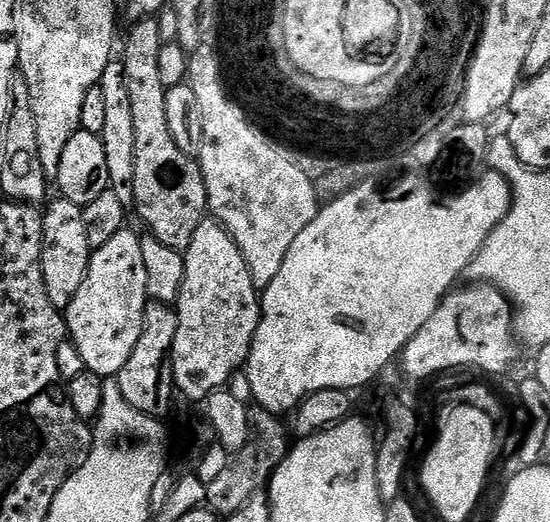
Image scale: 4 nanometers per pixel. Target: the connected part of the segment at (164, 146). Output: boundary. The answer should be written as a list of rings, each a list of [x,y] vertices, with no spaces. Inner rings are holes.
[[[155,16],[146,17],[135,22],[136,25],[128,33],[124,41],[124,70],[126,71],[126,88],[130,94],[130,108],[134,118],[134,199],[132,205],[138,216],[144,220],[147,232],[166,247],[186,250],[190,247],[190,239],[194,239],[194,231],[206,219],[208,213],[208,196],[206,195],[206,179],[200,170],[197,158],[186,155],[178,143],[174,143],[174,135],[170,135],[170,122],[166,119],[166,95],[168,88],[158,76],[158,55],[164,42],[159,31],[159,23]]]

